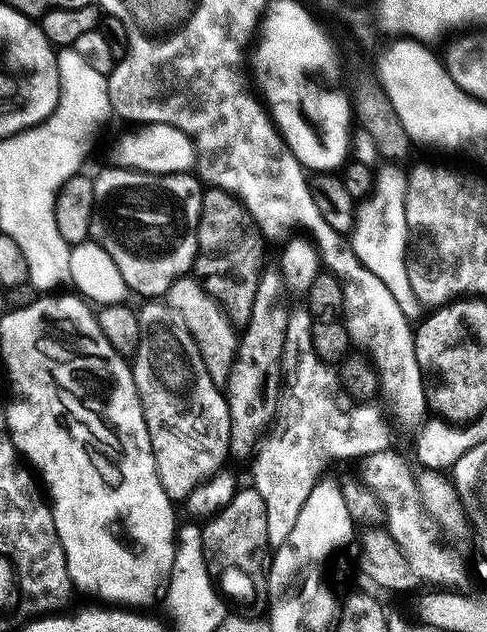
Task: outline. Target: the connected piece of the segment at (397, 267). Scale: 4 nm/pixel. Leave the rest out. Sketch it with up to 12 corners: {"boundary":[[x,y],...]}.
{"boundary":[[381,169],[357,205],[352,251],[411,322],[407,173]]}

